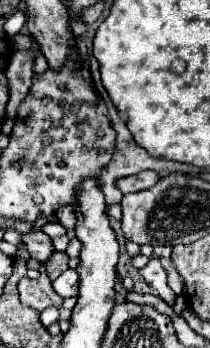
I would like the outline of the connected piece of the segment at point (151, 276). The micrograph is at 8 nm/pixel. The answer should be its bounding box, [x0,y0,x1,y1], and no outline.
[140,255,172,299]

